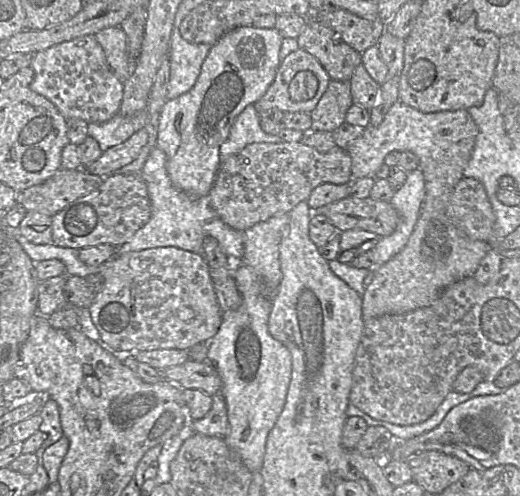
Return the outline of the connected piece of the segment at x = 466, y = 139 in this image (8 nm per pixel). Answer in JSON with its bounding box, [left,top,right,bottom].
[346,102,491,322]

